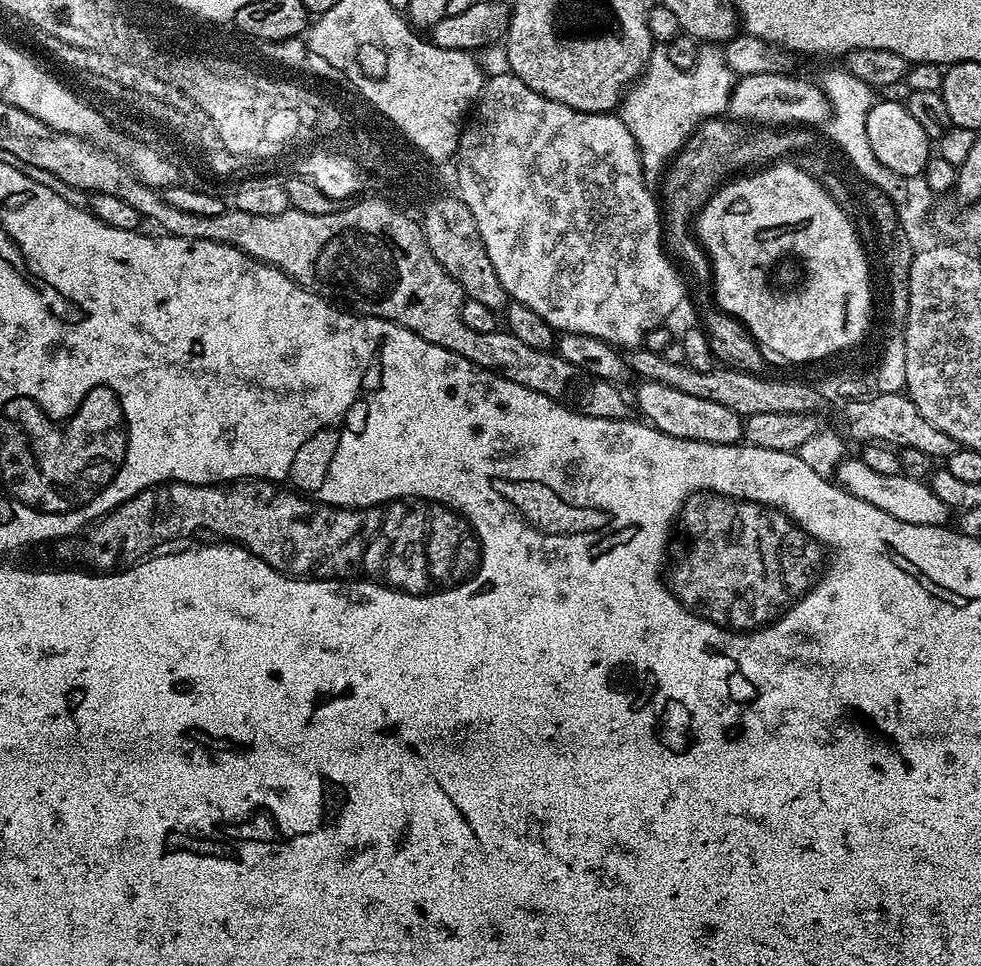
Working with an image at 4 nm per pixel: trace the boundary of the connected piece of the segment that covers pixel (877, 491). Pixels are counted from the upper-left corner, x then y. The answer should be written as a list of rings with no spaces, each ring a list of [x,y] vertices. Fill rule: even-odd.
[[[859,458],[845,459],[838,469],[839,476],[839,487],[854,494],[854,498],[862,498],[862,502],[870,502],[870,506],[878,506],[878,510],[886,510],[886,514],[898,518],[898,522],[910,522],[910,526],[944,526],[949,523],[950,509],[946,502],[942,502],[942,498],[934,494],[931,483],[924,480],[903,474],[878,474]]]

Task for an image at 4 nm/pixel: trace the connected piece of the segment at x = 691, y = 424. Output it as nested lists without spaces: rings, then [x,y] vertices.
[[[645,380],[638,383],[634,404],[640,407],[645,421],[662,434],[670,434],[674,438],[706,442],[707,444],[738,444],[744,435],[744,420],[724,406],[715,402],[708,402],[703,398],[684,394],[680,390],[672,389],[668,385],[656,381]]]

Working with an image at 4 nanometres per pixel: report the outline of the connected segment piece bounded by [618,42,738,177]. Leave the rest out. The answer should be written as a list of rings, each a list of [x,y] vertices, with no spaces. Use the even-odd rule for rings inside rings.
[[[708,42],[703,45],[689,70],[670,62],[667,47],[656,46],[640,79],[624,93],[618,109],[620,121],[630,130],[640,152],[640,161],[649,177],[659,177],[683,150],[693,132],[706,120],[723,117],[728,112],[732,89],[738,76],[724,57],[723,47]]]

